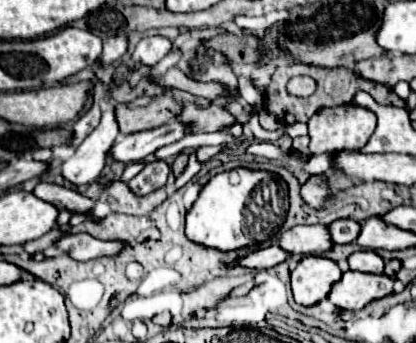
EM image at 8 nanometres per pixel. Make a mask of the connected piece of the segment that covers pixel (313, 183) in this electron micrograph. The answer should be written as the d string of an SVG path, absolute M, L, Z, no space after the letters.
M311 175L306 183L302 183L300 195L308 207L322 209L326 199L330 199L334 195L334 191L324 175Z

